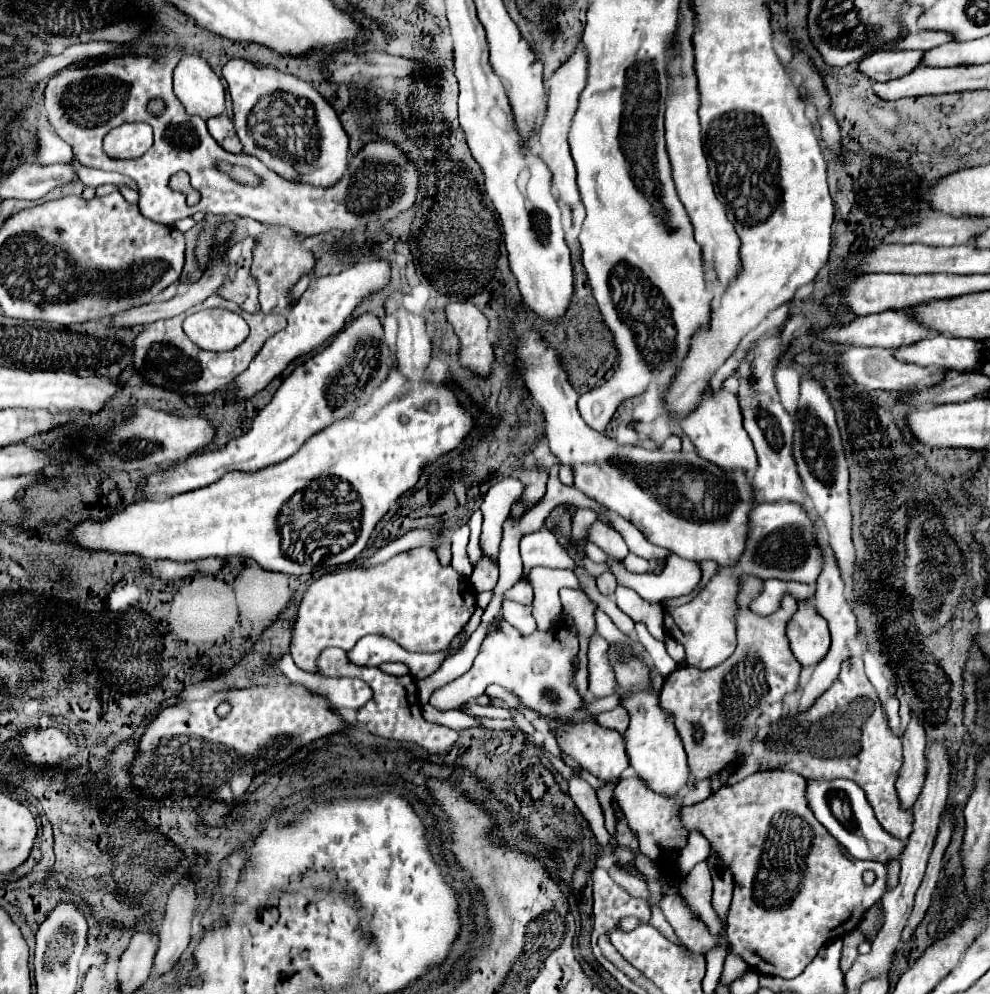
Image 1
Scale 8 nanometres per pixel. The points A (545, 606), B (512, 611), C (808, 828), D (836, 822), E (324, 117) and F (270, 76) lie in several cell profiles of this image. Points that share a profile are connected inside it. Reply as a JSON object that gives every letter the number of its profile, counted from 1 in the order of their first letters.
{"A":1,"B":2,"C":3,"D":4,"E":5,"F":5}

